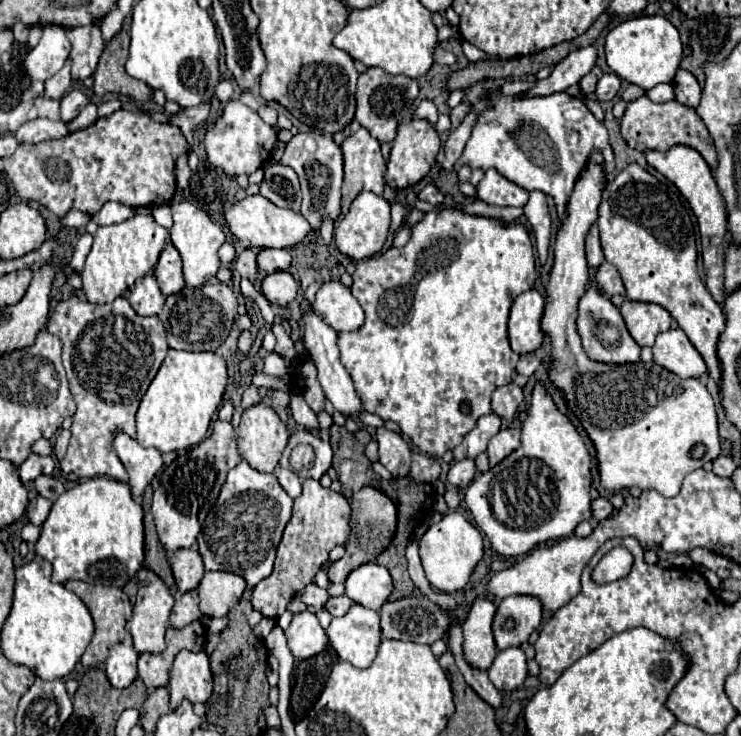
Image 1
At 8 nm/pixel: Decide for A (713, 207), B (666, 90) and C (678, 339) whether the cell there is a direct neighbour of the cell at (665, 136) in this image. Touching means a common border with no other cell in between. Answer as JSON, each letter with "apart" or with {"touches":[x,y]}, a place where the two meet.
{"A":{"touches":[682,145]},"B":{"touches":[655,101]},"C":"apart"}

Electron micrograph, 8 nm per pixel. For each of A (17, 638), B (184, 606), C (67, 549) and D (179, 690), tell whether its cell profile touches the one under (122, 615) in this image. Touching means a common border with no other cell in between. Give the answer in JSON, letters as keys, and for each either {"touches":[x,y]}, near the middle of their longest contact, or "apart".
{"A":{"touches":[90,615]},"B":"apart","C":{"touches":[93,583]},"D":"apart"}

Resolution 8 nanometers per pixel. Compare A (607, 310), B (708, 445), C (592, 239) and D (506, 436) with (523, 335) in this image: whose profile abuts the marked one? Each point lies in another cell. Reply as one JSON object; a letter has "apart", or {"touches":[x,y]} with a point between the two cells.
{"A":"apart","B":{"touches":[541,317]},"C":"apart","D":"apart"}

